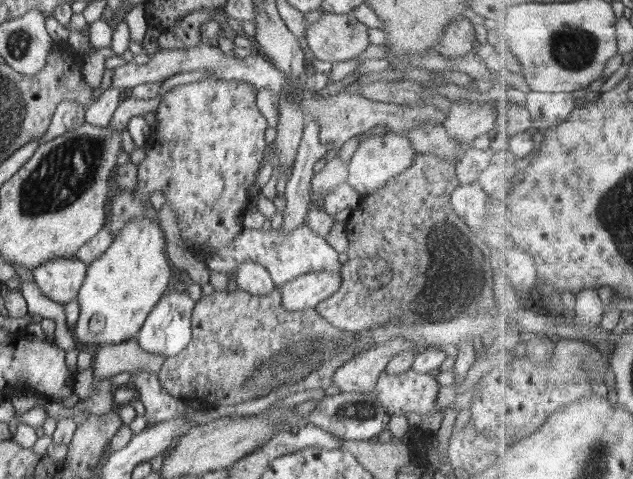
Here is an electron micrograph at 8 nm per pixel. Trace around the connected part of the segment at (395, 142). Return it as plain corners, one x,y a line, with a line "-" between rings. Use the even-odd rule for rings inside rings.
388,132
376,134
358,144
352,159
348,163
346,185
353,189
358,196
368,192
376,192
384,188
388,181
402,174
410,167
413,161
417,161
418,153
414,151
412,142
403,133

